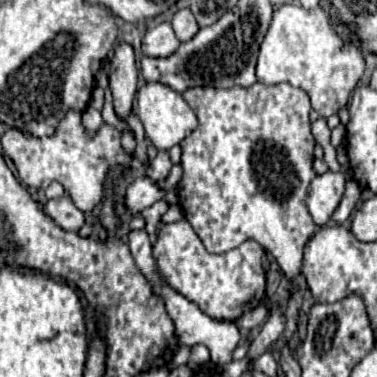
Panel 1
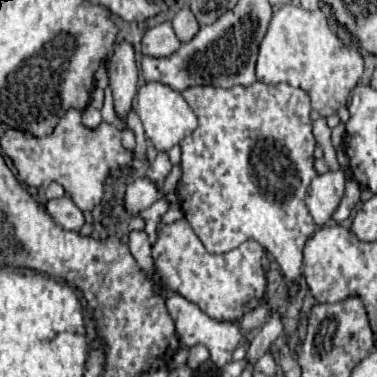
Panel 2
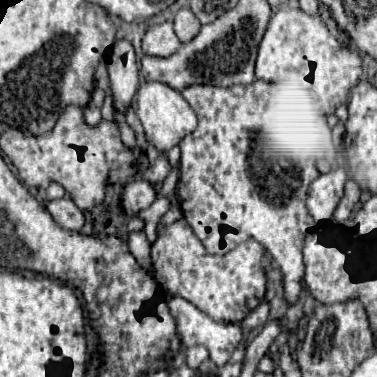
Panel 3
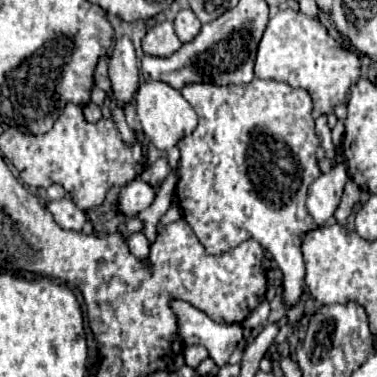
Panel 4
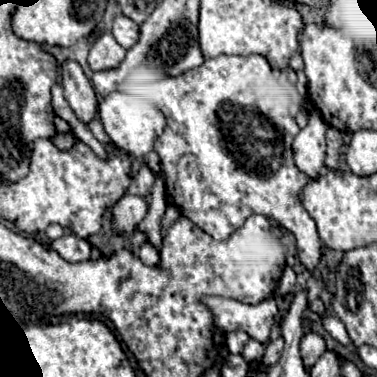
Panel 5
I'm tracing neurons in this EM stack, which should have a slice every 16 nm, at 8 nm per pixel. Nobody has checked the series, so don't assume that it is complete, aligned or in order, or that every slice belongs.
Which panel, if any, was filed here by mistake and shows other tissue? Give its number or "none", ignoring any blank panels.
none

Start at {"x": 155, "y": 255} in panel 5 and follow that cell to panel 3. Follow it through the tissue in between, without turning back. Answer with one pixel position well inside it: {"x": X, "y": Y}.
{"x": 141, "y": 248}

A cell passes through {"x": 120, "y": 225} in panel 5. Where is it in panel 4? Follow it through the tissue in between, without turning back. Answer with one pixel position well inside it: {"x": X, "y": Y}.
{"x": 138, "y": 196}

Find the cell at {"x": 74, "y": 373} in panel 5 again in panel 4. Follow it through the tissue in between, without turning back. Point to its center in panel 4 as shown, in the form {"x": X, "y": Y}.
{"x": 20, "y": 353}

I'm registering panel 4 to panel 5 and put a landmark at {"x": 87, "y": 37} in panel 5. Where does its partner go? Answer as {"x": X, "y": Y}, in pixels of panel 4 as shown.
{"x": 149, "y": 19}

